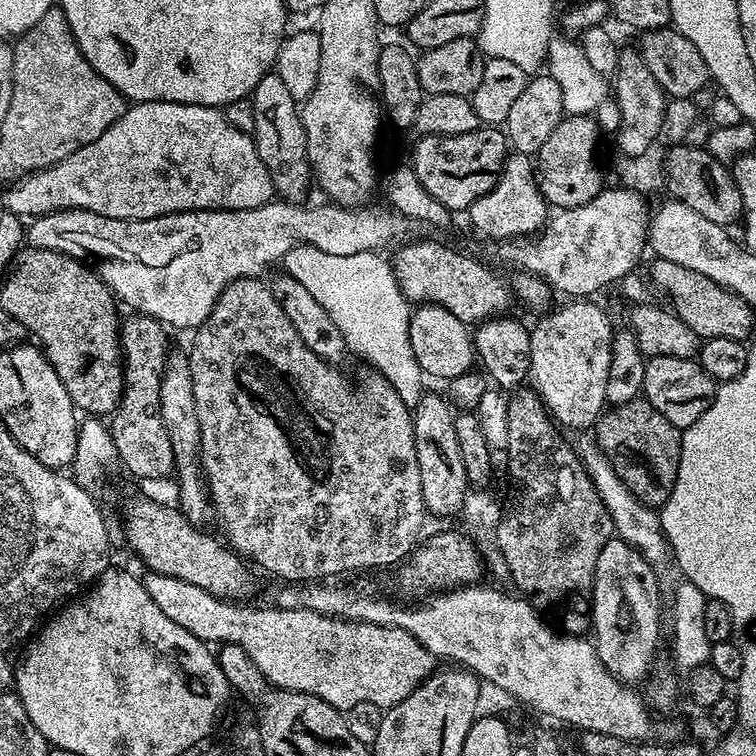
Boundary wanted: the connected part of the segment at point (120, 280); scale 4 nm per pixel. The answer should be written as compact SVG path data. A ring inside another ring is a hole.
M279 198L250 210L209 210L207 212L175 212L145 220L119 220L81 208L64 208L58 213L37 216L27 225L26 240L33 248L45 248L72 256L87 264L112 291L121 305L133 313L149 316L172 328L201 328L222 290L236 280L260 278L271 264L279 265L289 250L301 244L312 244L326 254L356 255L395 249L413 239L413 221L387 206L372 208L342 208L323 202L317 208L303 208L300 202L285 202Z

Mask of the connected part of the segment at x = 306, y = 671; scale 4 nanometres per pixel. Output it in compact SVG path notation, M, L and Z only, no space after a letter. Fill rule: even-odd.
M145 571L142 579L146 594L150 594L150 599L158 605L158 610L162 610L166 618L178 622L182 630L190 630L194 638L209 646L242 646L242 650L252 659L254 666L258 666L271 687L314 694L314 698L322 698L322 702L341 710L356 708L359 704L373 704L379 710L393 708L438 668L438 661L430 654L430 650L426 650L426 646L422 646L414 634L406 634L406 630L401 628L359 624L353 620L340 620L337 616L323 616L314 610L286 610L275 606L239 608L239 603L210 594L202 590L202 586L182 582L182 578L170 578L166 574Z

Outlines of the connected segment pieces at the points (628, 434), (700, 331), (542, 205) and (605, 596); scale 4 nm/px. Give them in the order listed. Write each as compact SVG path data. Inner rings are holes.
M637 398L609 407L601 415L594 425L594 437L602 454L609 459L614 473L625 484L630 494L634 495L642 503L647 504L652 509L659 509L670 498L670 490L674 490L674 482L678 474L678 462L680 461L680 438L681 429L676 428L650 402L643 398Z
M657 258L652 262L651 287L656 287L669 300L667 303L671 311L675 312L678 318L682 318L682 322L686 322L686 326L690 326L690 330L694 330L694 334L700 337L701 341L710 338L734 338L744 342L750 338L748 336L752 330L755 313L744 299L677 262Z
M513 151L504 161L500 179L466 210L469 222L492 242L528 238L539 232L550 215L550 205L540 192L537 176L533 157L527 152Z
M622 539L607 540L602 554L598 554L590 621L596 631L596 653L612 676L625 682L640 682L649 675L660 646L660 617L658 584L646 558Z

